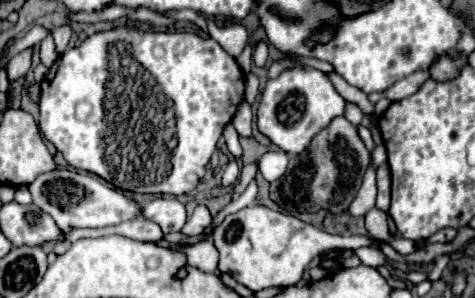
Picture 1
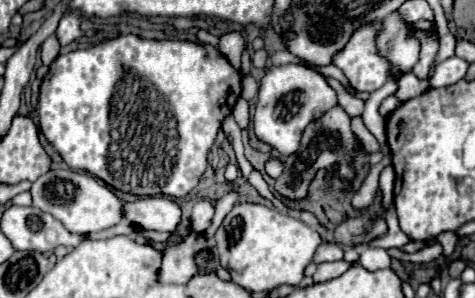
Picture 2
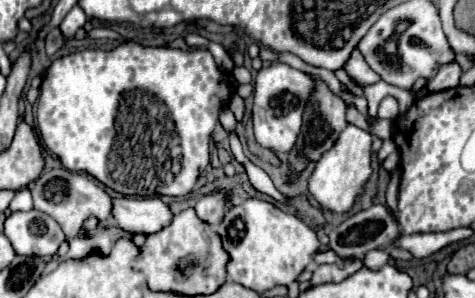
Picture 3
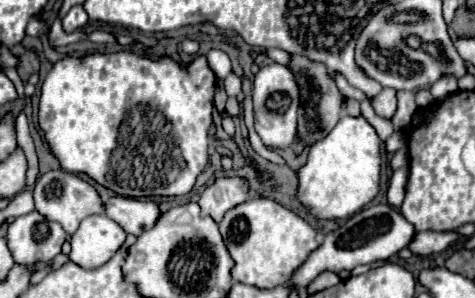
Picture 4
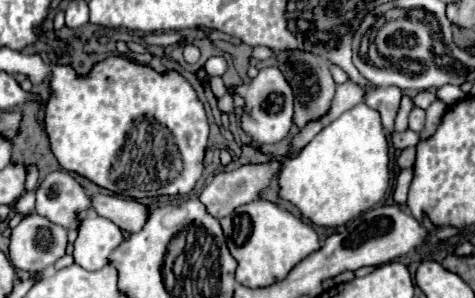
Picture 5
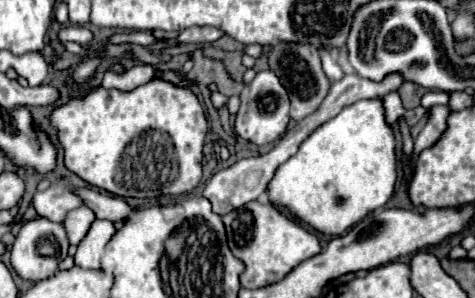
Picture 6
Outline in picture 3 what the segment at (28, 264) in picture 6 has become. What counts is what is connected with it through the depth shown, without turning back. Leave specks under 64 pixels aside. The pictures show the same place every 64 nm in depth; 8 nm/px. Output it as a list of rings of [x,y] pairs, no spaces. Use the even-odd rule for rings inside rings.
[[[40,210],[12,212],[4,222],[4,234],[18,256],[54,256],[66,240],[60,224]]]

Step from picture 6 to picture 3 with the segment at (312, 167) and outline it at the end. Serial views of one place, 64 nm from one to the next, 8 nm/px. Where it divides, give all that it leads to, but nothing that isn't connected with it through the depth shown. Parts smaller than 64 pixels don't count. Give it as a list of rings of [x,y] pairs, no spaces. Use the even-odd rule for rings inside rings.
[[[346,124],[344,132],[340,132],[332,148],[324,150],[320,154],[320,160],[316,160],[314,172],[308,178],[308,192],[324,210],[344,214],[352,210],[356,198],[364,194],[370,176],[372,176],[372,134],[354,124]]]

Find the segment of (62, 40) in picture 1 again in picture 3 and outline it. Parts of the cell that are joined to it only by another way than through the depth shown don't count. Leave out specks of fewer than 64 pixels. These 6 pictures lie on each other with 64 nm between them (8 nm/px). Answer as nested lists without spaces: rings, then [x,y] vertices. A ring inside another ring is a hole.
[[[74,6],[74,8],[66,14],[66,18],[62,20],[60,30],[62,30],[62,34],[64,34],[66,38],[72,38],[74,32],[76,32],[78,28],[84,26],[84,22],[86,22],[86,14],[84,14],[84,10],[82,10],[80,6]]]

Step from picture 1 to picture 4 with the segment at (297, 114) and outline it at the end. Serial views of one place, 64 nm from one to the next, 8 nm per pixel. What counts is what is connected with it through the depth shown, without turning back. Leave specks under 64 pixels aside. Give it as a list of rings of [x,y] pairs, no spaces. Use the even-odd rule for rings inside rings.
[[[270,64],[260,68],[252,84],[254,102],[254,130],[268,148],[288,148],[296,134],[296,110],[298,110],[298,84],[294,74],[282,64]]]

